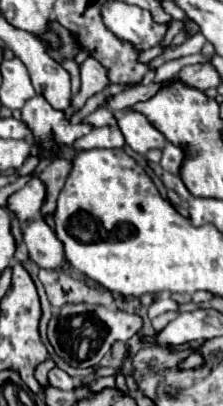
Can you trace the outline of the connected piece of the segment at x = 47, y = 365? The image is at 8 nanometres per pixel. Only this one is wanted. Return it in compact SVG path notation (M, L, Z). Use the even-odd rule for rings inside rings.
M47 360L47 362L39 364L39 366L37 366L37 370L35 370L35 376L37 376L39 384L41 384L41 386L45 386L45 388L49 388L49 380L47 380L47 372L49 372L51 368L55 368L55 362L53 362L53 360Z

